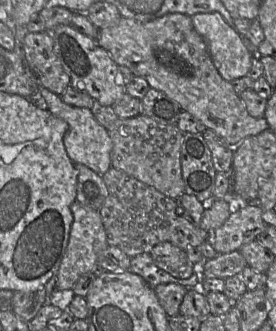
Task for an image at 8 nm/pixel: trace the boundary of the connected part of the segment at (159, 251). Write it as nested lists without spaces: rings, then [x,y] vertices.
[[[161,242],[149,253],[154,263],[173,277],[186,279],[194,273],[194,264],[185,250],[169,242]]]

